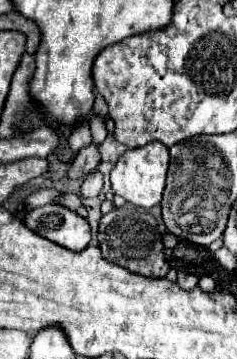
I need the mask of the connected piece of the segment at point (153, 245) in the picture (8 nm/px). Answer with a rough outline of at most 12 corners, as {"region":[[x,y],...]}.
{"region":[[115,208],[99,222],[105,260],[135,274],[169,272],[157,220]]}

